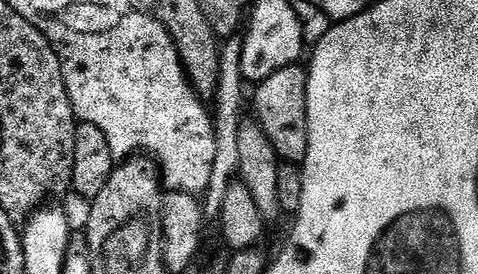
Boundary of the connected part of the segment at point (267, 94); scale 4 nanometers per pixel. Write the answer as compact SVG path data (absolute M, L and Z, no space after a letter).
M297 63L274 71L274 75L255 86L256 98L250 105L256 108L255 120L273 144L281 162L303 163L308 150L308 70Z

